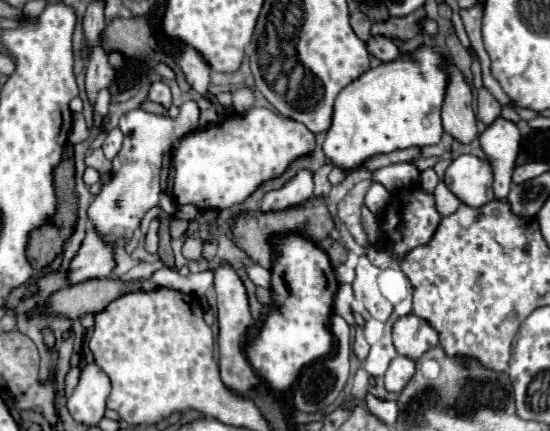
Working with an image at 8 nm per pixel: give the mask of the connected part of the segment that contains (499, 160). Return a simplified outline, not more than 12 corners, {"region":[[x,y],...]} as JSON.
{"region":[[500,117],[478,139],[504,199],[520,151],[520,131]]}

